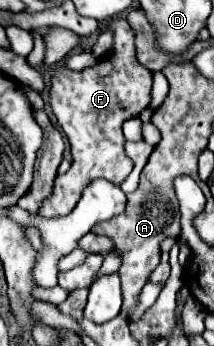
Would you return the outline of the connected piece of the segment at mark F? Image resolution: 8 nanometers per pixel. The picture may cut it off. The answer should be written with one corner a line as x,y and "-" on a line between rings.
120,17
110,21
108,27
114,29
114,49
112,55
102,59
100,65
82,71
72,71
66,67
54,69
50,81
50,105
58,119
58,125
70,141
72,167
64,175
56,177
52,197
46,199
46,203
38,211
38,215
42,217
68,215
76,207
82,189
92,179
102,177
112,181
114,185
120,185
132,171
132,163
124,153
122,123
126,119
138,117
140,111
148,107
152,73
136,59
134,31
130,31
130,23

